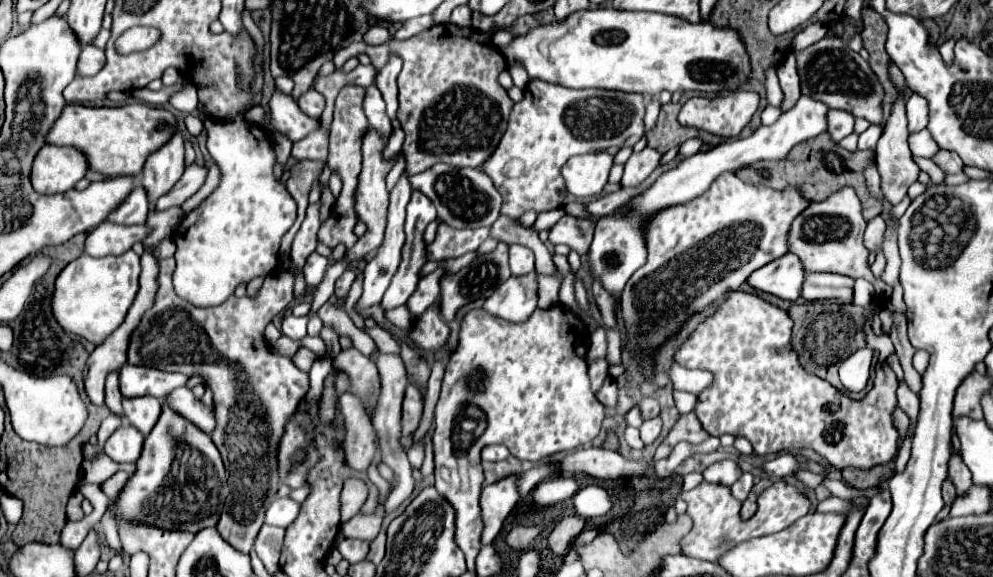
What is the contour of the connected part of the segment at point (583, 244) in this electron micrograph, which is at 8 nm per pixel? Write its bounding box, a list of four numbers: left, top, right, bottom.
[549,213,595,255]

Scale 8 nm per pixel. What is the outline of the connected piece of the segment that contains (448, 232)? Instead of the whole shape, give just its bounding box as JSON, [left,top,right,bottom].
[427,219,491,261]

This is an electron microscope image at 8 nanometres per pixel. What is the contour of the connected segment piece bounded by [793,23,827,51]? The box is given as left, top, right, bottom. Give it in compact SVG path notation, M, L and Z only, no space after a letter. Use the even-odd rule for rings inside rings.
M813 23L813 25L805 27L805 29L793 39L793 51L801 51L801 49L809 47L811 43L823 39L825 33L827 33L827 25L823 25L823 23Z

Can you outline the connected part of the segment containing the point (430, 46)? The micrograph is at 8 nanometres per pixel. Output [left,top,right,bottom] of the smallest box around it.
[333,23,515,175]

